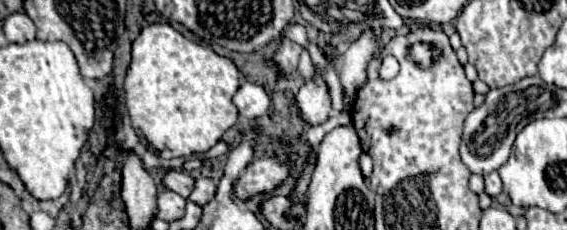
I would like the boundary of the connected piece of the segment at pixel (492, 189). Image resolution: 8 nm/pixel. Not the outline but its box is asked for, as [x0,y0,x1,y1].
[484,171,502,199]

